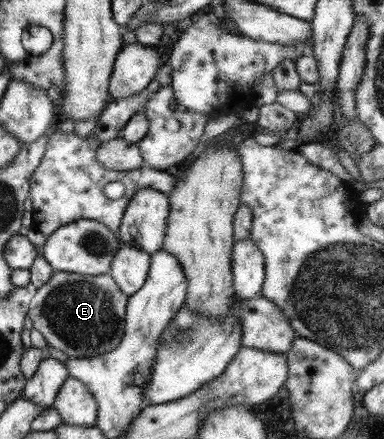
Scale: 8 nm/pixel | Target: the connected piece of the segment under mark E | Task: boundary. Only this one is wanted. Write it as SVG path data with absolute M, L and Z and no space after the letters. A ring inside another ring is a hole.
M53 271L49 280L35 290L26 316L30 318L32 328L42 335L50 348L56 348L70 358L92 358L110 352L119 345L125 325L126 303L127 296L118 290L110 274L90 276Z

